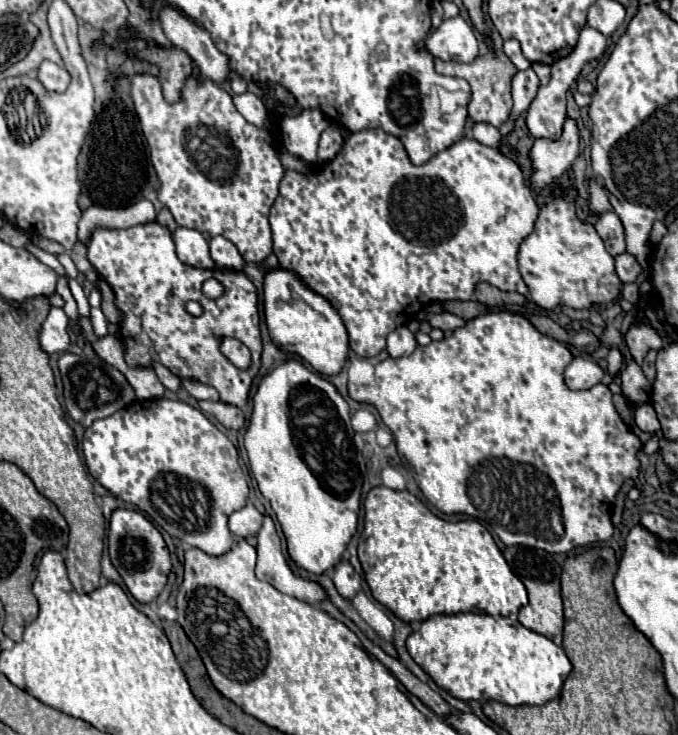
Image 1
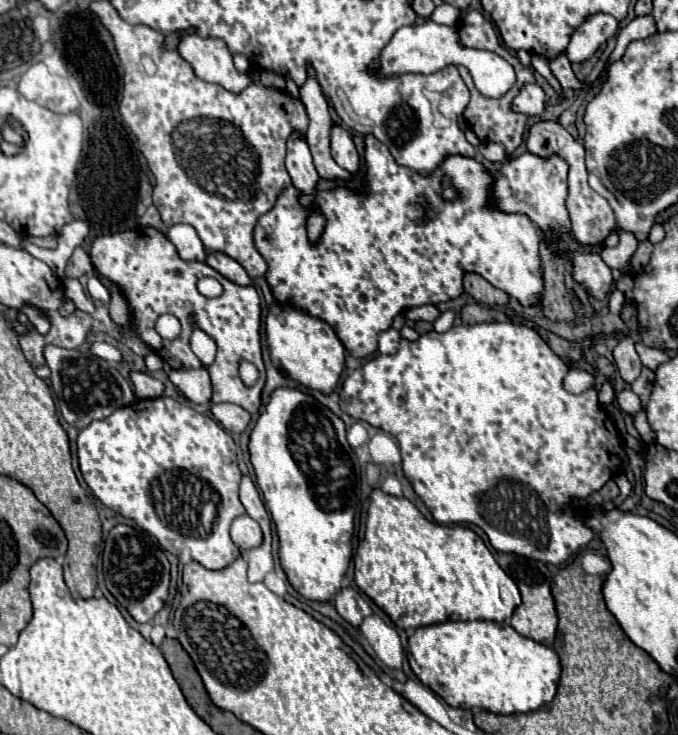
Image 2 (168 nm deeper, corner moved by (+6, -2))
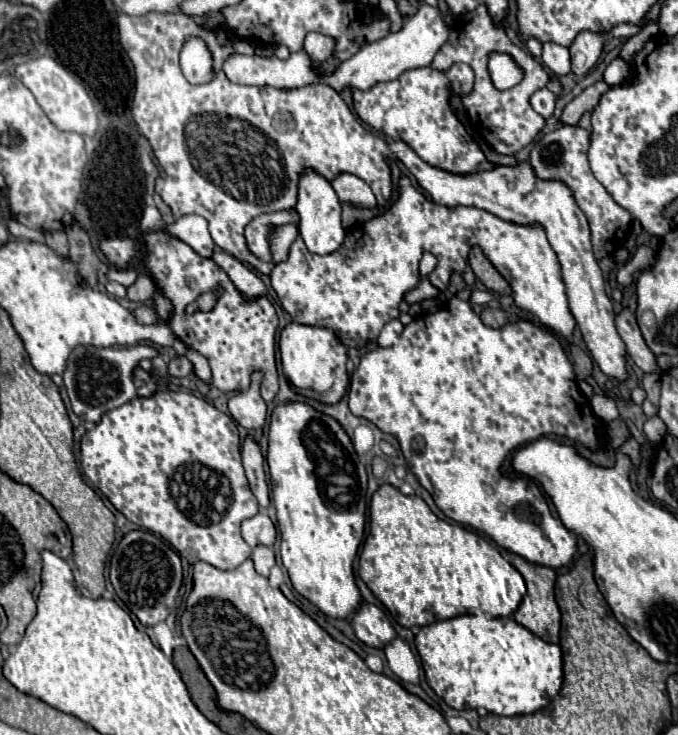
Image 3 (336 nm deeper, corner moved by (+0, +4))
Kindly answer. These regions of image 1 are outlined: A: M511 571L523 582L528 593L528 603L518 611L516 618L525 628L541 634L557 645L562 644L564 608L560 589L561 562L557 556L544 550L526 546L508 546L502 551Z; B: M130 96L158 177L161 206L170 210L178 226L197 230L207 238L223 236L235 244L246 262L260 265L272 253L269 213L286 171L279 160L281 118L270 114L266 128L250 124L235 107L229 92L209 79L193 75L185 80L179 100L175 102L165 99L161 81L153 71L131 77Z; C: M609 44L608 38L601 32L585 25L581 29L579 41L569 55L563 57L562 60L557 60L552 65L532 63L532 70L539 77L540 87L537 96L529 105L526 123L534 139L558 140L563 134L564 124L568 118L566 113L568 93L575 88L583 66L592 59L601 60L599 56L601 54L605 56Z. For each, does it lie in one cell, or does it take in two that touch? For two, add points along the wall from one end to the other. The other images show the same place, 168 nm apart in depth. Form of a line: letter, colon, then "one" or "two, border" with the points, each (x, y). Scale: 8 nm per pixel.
A: one
B: one
C: two, border (550, 65), (550, 77), (545, 84), (540, 85)

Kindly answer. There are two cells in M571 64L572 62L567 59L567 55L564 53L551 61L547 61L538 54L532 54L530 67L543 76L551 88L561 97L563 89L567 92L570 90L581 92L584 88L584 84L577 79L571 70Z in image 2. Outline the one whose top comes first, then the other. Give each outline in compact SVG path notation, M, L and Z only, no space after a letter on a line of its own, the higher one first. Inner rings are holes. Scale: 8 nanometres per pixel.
M564 53L554 58L554 60L549 61L551 72L553 72L554 77L557 77L557 81L561 83L562 88L567 92L570 90L581 92L584 88L584 84L577 79L573 70L571 70L571 64L572 62L567 59L567 55Z
M532 54L530 67L543 76L543 78L549 82L551 88L561 97L564 88L561 87L561 83L557 81L557 77L554 77L553 72L551 72L549 61L538 54Z

